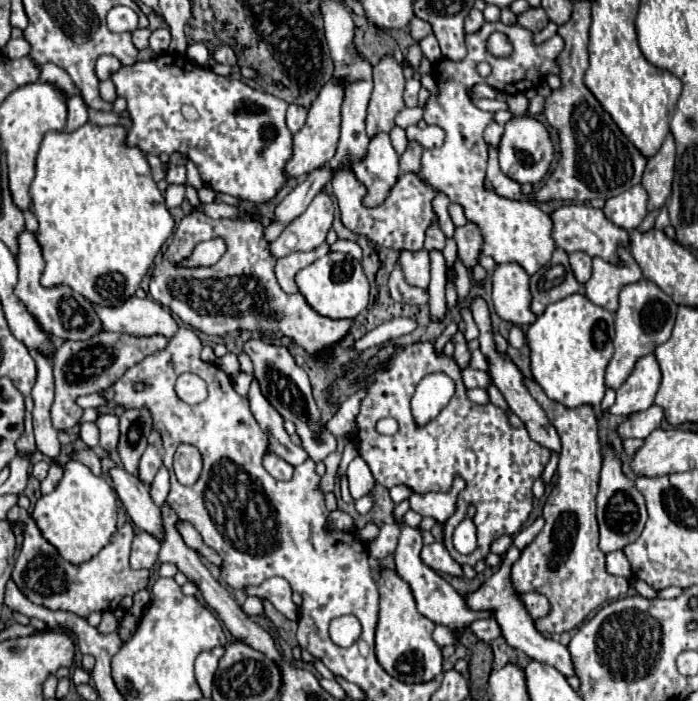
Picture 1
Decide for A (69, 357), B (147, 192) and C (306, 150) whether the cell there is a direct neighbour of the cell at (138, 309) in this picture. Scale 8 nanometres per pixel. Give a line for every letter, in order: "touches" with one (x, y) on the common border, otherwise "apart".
A: touches (134, 335)
B: touches (113, 306)
C: apart

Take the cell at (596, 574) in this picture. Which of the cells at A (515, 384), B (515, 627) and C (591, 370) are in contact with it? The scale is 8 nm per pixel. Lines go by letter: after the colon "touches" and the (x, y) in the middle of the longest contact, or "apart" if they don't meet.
A: touches (544, 411)
B: touches (510, 574)
C: touches (560, 402)

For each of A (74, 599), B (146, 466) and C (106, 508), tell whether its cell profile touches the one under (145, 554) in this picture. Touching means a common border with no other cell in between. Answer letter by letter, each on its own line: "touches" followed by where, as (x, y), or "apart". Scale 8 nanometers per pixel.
A: touches (129, 557)
B: apart
C: apart

